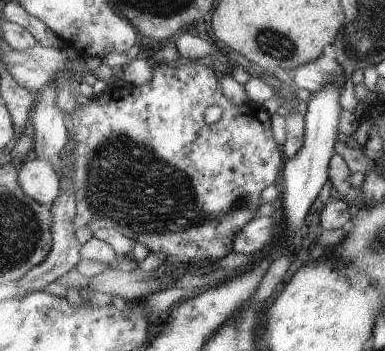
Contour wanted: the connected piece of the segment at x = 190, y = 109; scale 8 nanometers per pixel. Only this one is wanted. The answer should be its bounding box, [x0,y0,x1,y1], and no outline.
[55,58,285,266]

